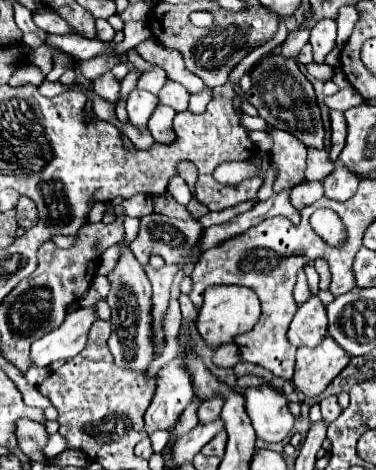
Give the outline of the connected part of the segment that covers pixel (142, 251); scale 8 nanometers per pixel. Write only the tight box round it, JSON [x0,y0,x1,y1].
[130,214,202,266]

